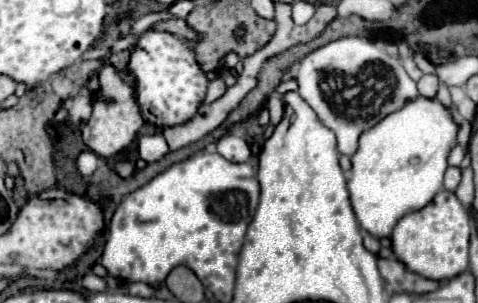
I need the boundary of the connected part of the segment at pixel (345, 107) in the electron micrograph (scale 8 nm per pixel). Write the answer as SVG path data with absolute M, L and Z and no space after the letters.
M344 36L306 54L292 68L298 82L298 94L312 106L320 122L334 130L338 152L352 156L358 136L372 128L380 118L404 106L406 100L418 96L416 82L406 74L402 62L388 56L366 36Z

